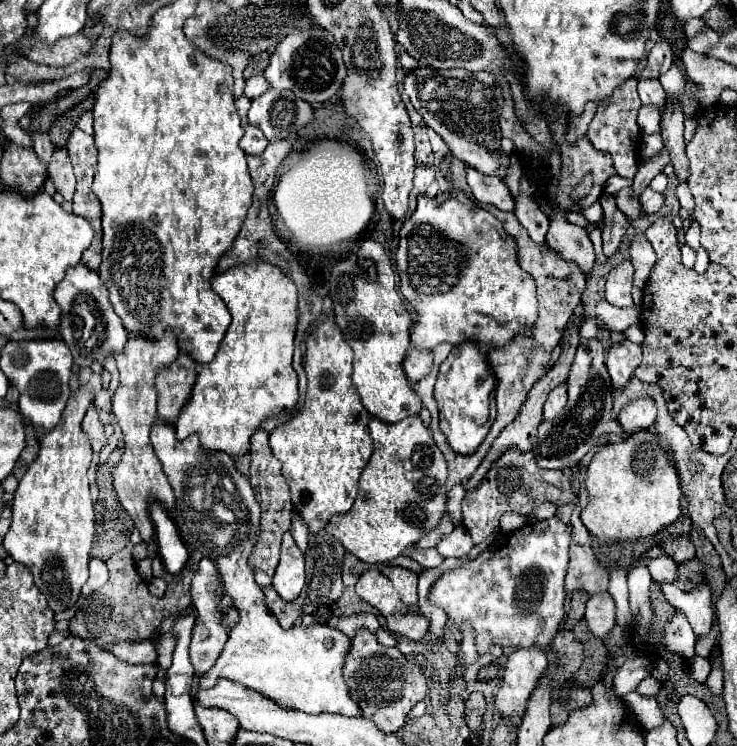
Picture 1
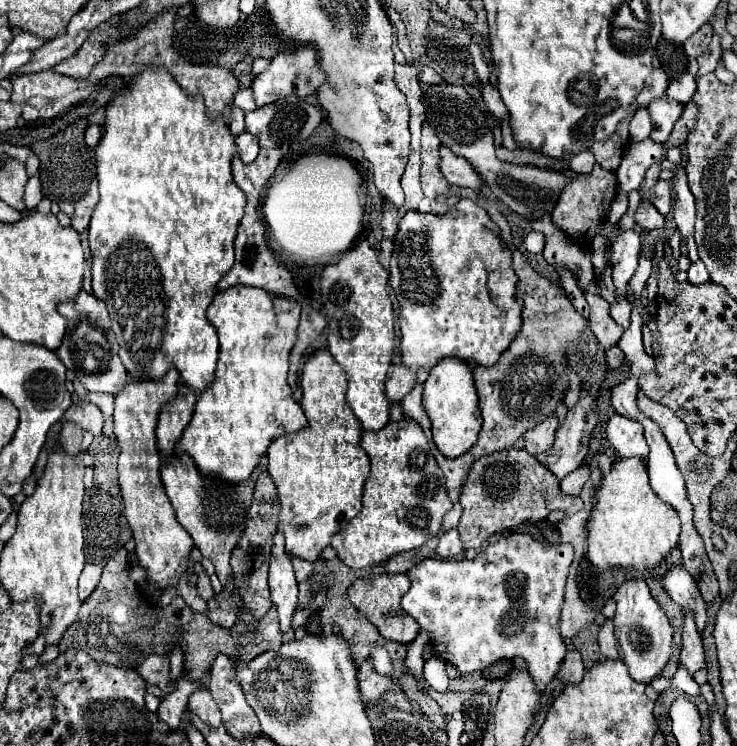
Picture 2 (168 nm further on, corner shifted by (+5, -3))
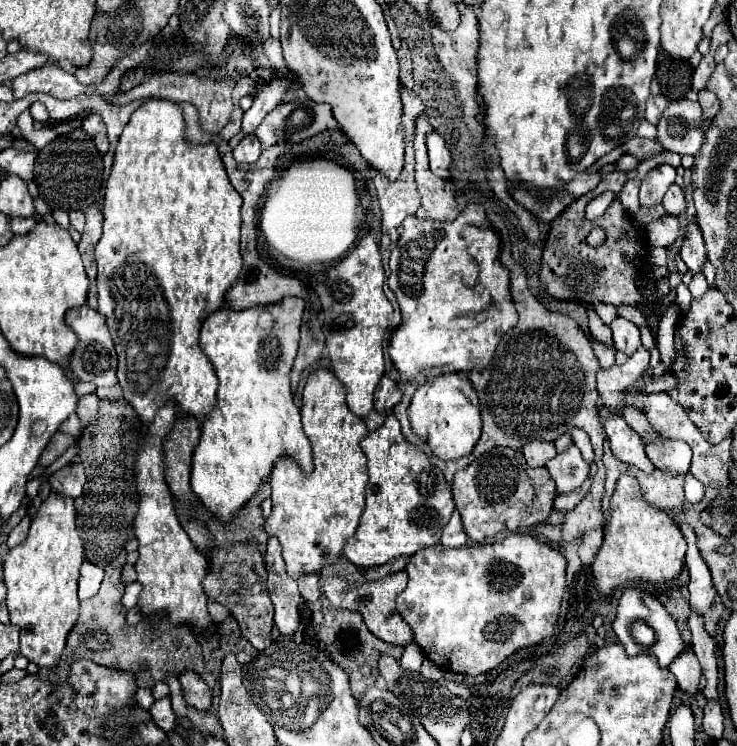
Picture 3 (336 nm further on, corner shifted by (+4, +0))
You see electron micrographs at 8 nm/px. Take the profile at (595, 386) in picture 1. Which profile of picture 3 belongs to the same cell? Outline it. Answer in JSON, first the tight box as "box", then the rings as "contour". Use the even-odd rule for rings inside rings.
{"box":[546,444,588,494],"contour":[[[572,444],[566,452],[556,454],[546,464],[546,470],[550,472],[550,478],[556,484],[556,494],[568,494],[582,486],[582,482],[588,478],[588,464],[584,462],[580,450]]]}

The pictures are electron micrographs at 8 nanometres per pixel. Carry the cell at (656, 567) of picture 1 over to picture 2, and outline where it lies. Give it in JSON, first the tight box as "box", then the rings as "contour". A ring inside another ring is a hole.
{"box":[661,565,707,633],"contour":[[[683,565],[669,567],[667,573],[661,577],[661,585],[675,603],[695,611],[695,621],[697,621],[697,627],[701,633],[705,627],[705,621],[707,621],[705,601],[699,593],[697,581],[693,577],[689,577],[689,571]]]}

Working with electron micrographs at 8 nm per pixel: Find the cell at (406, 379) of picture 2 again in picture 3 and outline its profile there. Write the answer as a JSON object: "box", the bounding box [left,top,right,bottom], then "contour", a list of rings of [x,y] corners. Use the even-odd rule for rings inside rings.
{"box":[374,376,402,412],"contour":[[[382,376],[382,380],[374,390],[374,410],[376,412],[392,410],[400,402],[400,398],[402,398],[402,392],[398,390],[396,382],[390,380],[388,376]]]}

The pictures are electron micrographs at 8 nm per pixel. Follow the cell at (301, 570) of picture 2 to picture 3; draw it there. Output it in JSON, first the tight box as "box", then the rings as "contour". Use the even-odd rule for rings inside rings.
{"box":[298,574,320,606],"contour":[[[304,574],[300,580],[298,580],[298,588],[300,588],[300,594],[304,598],[304,602],[308,606],[312,606],[318,598],[320,598],[320,590],[318,590],[318,576],[316,574]]]}

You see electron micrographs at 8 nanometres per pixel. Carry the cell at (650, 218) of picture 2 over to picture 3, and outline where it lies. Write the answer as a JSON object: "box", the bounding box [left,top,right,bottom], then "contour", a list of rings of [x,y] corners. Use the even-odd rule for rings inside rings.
{"box":[646,216,682,246],"contour":[[[662,216],[646,226],[650,246],[670,246],[674,240],[682,238],[682,226],[676,216]]]}

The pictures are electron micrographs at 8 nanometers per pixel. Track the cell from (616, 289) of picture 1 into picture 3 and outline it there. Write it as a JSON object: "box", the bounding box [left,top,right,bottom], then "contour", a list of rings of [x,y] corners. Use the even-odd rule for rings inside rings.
{"box":[612,318,640,356],"contour":[[[616,318],[612,322],[612,334],[614,334],[614,348],[618,352],[624,352],[626,356],[632,356],[640,346],[640,330],[636,328],[636,324],[632,324],[626,318]]]}

